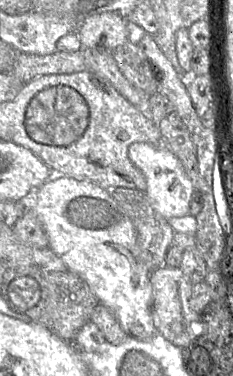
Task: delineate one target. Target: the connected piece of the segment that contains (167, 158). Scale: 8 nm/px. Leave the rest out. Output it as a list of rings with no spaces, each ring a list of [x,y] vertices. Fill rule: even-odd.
[[[135,142],[129,146],[128,156],[144,174],[147,182],[145,193],[150,204],[159,215],[168,220],[189,214],[194,186],[183,164],[171,150],[145,142]]]

